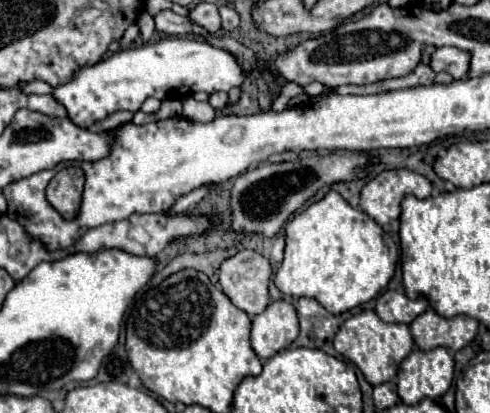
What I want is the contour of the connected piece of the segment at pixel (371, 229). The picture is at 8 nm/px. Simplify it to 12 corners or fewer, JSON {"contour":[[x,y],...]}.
{"contour":[[335,190],[285,224],[275,286],[343,314],[397,246]]}

